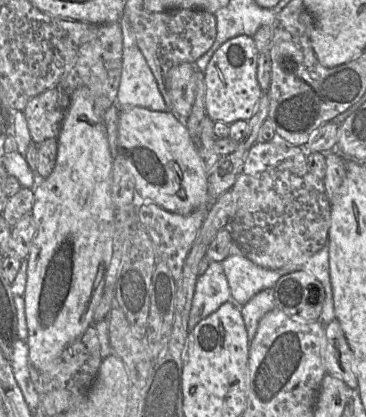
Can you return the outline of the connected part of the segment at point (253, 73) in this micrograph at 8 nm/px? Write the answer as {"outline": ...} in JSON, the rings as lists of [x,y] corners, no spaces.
{"outline":[[[238,35],[223,43],[213,54],[204,73],[206,115],[214,122],[228,125],[238,120],[249,121],[263,94],[257,80],[259,52],[248,35]]]}

